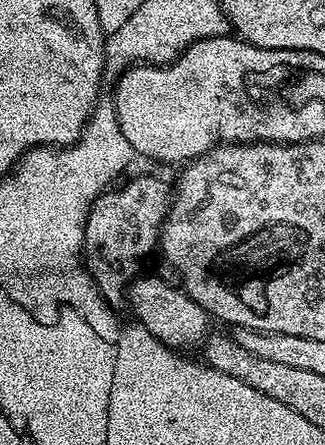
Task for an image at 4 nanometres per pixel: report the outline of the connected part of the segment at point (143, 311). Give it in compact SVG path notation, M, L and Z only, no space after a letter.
M152 273L144 276L137 276L126 291L128 304L130 303L136 315L135 320L164 345L175 349L187 349L186 347L194 344L197 346L207 334L207 325L210 324L204 308L194 303L183 288L168 284Z

